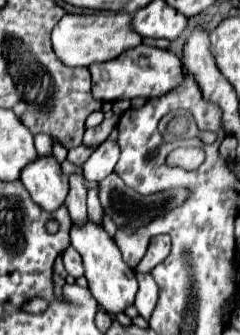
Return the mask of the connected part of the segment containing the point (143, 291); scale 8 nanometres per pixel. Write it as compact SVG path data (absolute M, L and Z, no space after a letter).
M136 273L136 279L140 285L138 295L136 295L136 309L144 319L150 319L150 315L156 307L156 301L158 301L158 285L150 273L146 273L146 275Z

